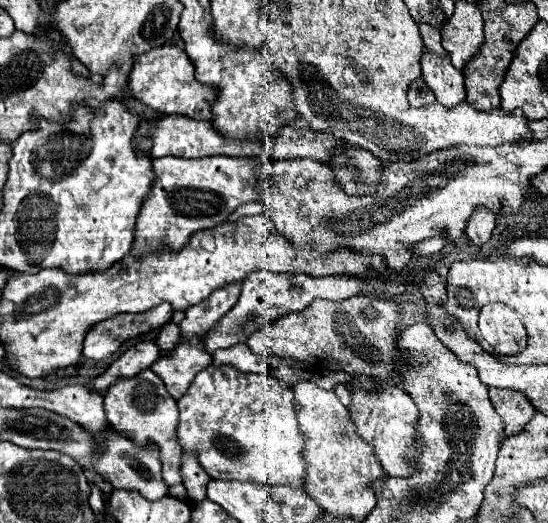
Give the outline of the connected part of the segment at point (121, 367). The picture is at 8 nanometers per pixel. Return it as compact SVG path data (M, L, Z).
M142 341L136 343L134 347L130 347L126 353L122 353L122 357L118 357L110 369L106 369L104 375L96 377L90 383L90 391L104 395L118 379L130 379L136 377L140 371L148 369L156 359L158 359L158 347L152 341Z

